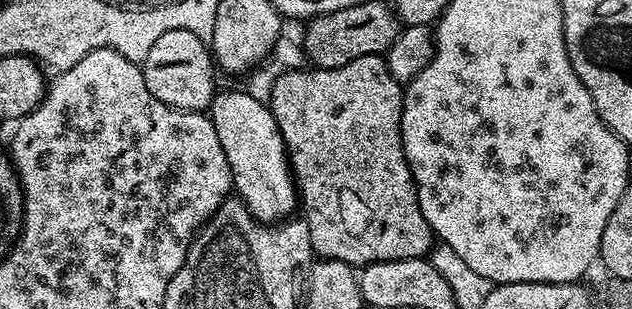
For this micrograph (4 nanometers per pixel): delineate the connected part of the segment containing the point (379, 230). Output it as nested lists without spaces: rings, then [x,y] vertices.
[[[382,55],[359,56],[359,60],[351,60],[343,64],[343,68],[323,70],[320,68],[302,68],[287,71],[274,82],[271,109],[279,124],[279,132],[285,141],[285,150],[289,154],[289,164],[293,171],[295,185],[299,191],[299,202],[305,211],[303,217],[311,232],[311,244],[314,255],[318,259],[330,258],[343,260],[354,268],[364,268],[373,262],[383,260],[399,260],[400,258],[424,258],[435,245],[435,235],[427,224],[423,212],[419,208],[417,189],[413,183],[413,173],[403,148],[401,139],[401,109],[405,103],[402,83],[391,76],[388,61]]]

